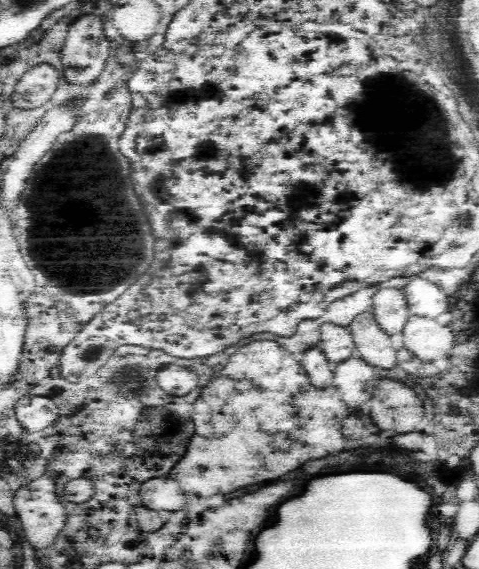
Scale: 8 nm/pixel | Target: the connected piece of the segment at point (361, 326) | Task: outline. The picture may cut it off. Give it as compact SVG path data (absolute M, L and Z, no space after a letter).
M373 311L359 313L349 325L349 331L353 333L359 357L369 365L381 369L393 369L397 365L397 351L391 347L391 335L379 327Z

